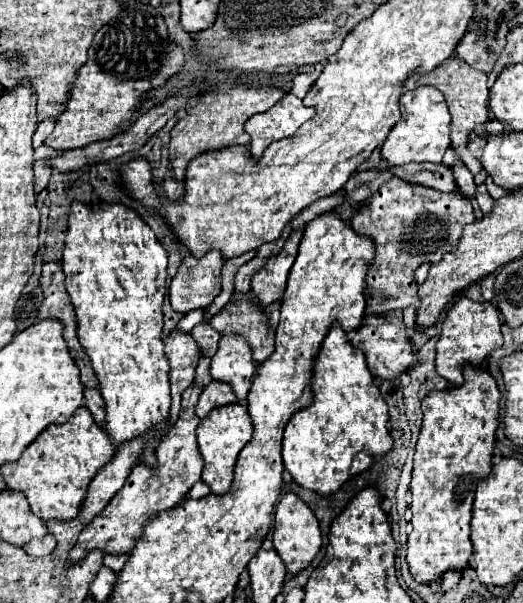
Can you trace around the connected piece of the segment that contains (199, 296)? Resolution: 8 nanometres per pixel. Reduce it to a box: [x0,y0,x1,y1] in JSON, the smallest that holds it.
[170,250,224,314]

